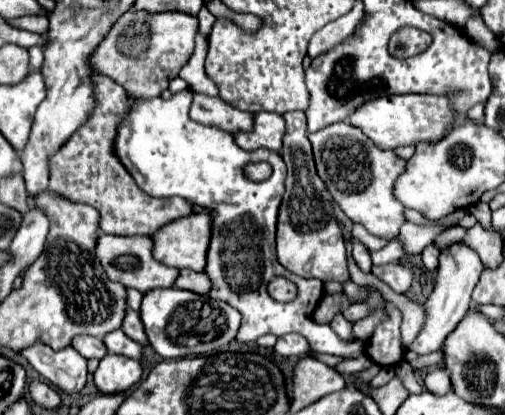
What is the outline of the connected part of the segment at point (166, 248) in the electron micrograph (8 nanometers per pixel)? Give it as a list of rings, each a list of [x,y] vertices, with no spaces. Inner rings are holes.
[[[192,212],[164,224],[152,234],[152,256],[174,268],[204,270],[204,250],[208,250],[208,214]]]

